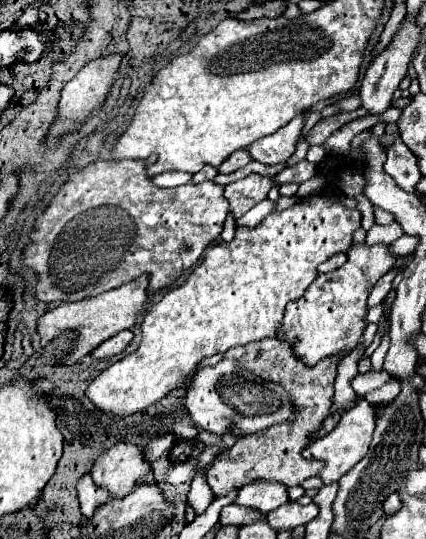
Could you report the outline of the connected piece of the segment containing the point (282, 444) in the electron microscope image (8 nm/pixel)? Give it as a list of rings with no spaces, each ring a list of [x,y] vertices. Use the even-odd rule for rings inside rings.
[[[261,339],[247,345],[237,345],[231,347],[225,357],[237,359],[243,367],[263,379],[281,383],[285,391],[291,393],[299,417],[293,423],[273,425],[271,429],[259,431],[255,435],[239,437],[237,443],[225,451],[225,455],[219,455],[213,461],[213,467],[209,467],[207,471],[207,483],[213,491],[213,497],[225,497],[227,493],[259,479],[293,487],[307,477],[315,477],[317,471],[321,471],[321,463],[309,463],[307,459],[301,459],[301,451],[311,441],[311,433],[315,433],[321,427],[321,421],[329,415],[339,359],[325,359],[325,363],[317,363],[317,367],[305,367],[293,355],[293,351],[285,347],[285,343],[279,343],[279,339]]]

